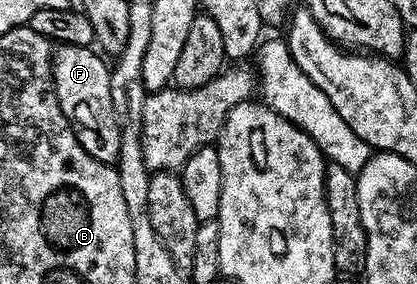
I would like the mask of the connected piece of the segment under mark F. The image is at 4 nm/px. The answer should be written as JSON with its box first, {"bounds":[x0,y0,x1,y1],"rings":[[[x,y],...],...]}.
{"bounds":[52,44,120,165],"rings":[[[61,44],[52,55],[54,92],[64,117],[73,125],[80,145],[84,145],[86,152],[96,157],[96,161],[114,165],[120,153],[120,129],[112,105],[110,67],[105,61],[94,47]]]}

